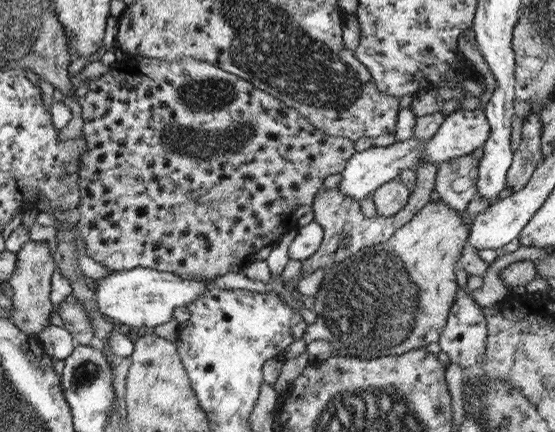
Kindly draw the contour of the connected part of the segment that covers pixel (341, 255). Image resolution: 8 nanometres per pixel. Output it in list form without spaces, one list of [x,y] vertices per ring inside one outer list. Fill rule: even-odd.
[[[419,162],[414,171],[416,173],[415,185],[410,192],[407,203],[391,217],[378,216],[367,218],[360,210],[360,202],[343,195],[337,188],[317,190],[313,198],[313,221],[317,222],[323,230],[323,237],[319,247],[302,261],[299,279],[309,275],[319,268],[330,266],[347,259],[360,249],[380,244],[393,235],[395,229],[405,225],[429,200],[429,193],[434,189],[434,177],[437,172],[437,164],[431,162]]]

